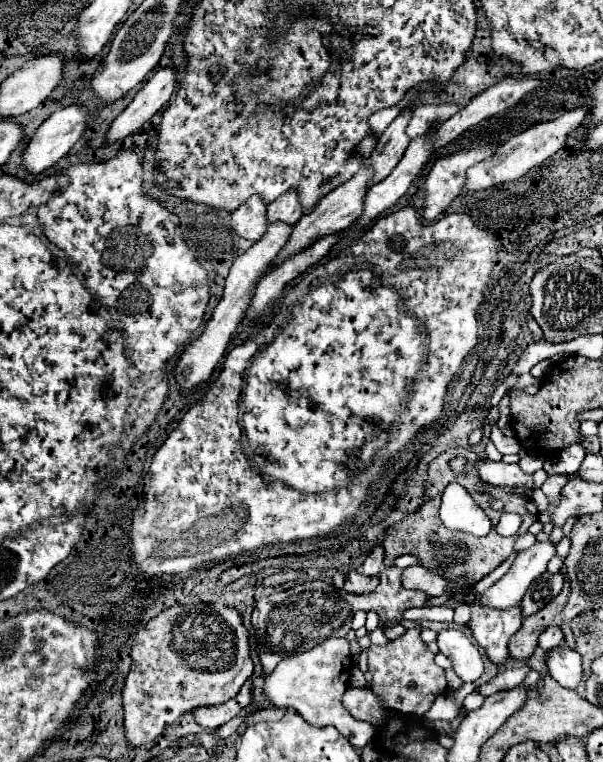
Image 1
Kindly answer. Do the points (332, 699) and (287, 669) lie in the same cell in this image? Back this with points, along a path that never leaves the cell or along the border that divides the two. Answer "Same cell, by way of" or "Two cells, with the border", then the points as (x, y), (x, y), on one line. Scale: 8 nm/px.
Same cell, by way of (295, 690)

